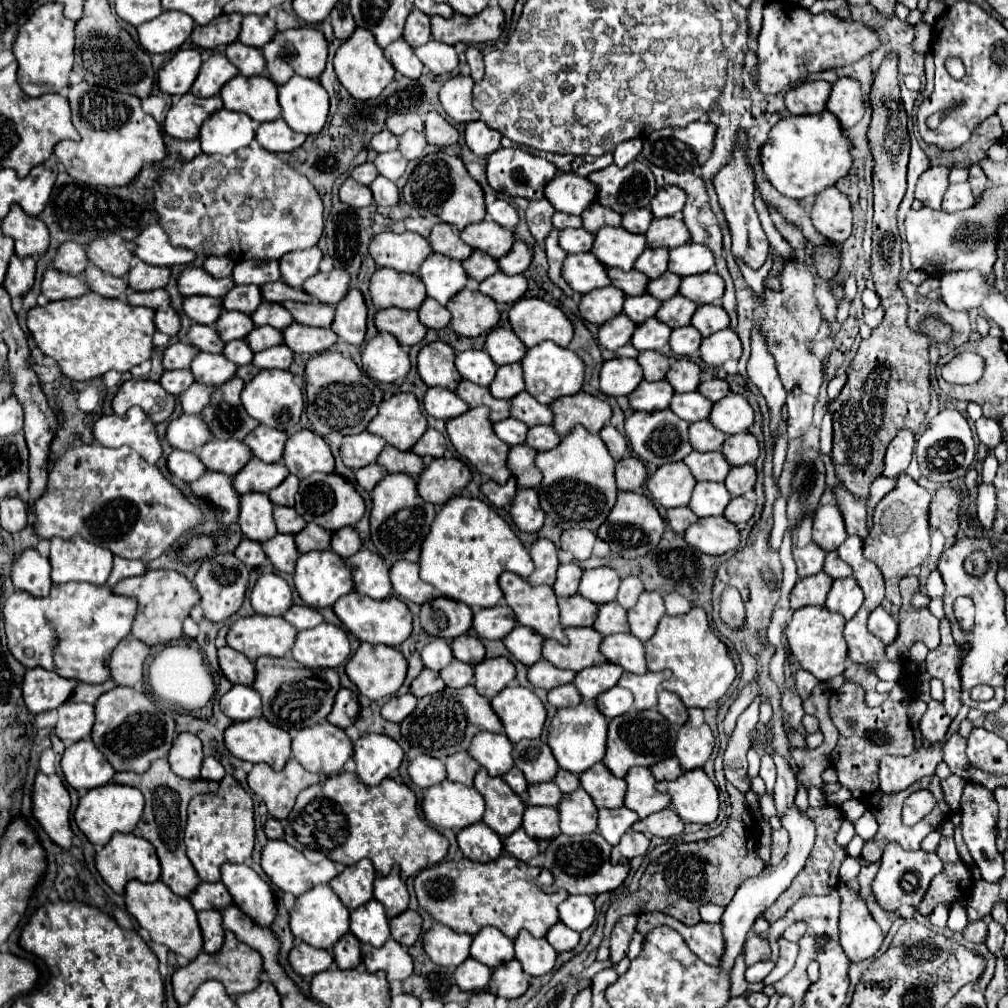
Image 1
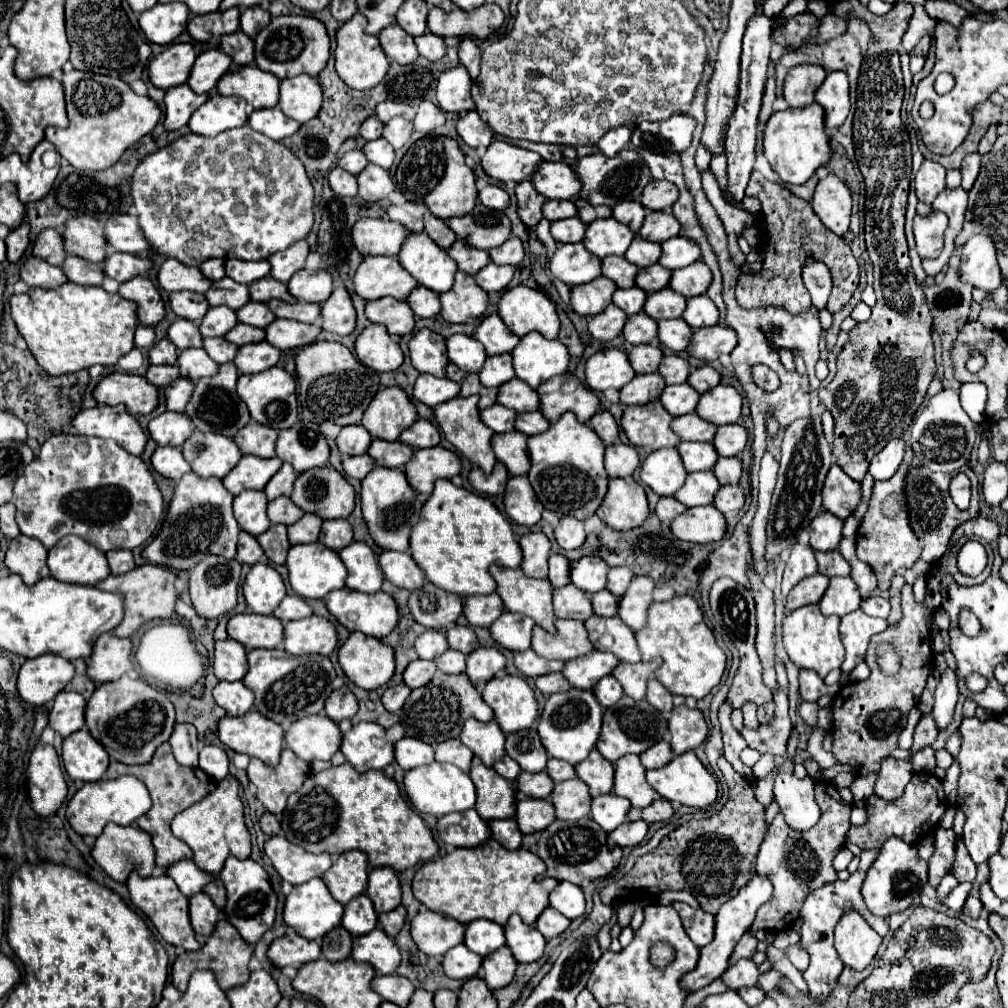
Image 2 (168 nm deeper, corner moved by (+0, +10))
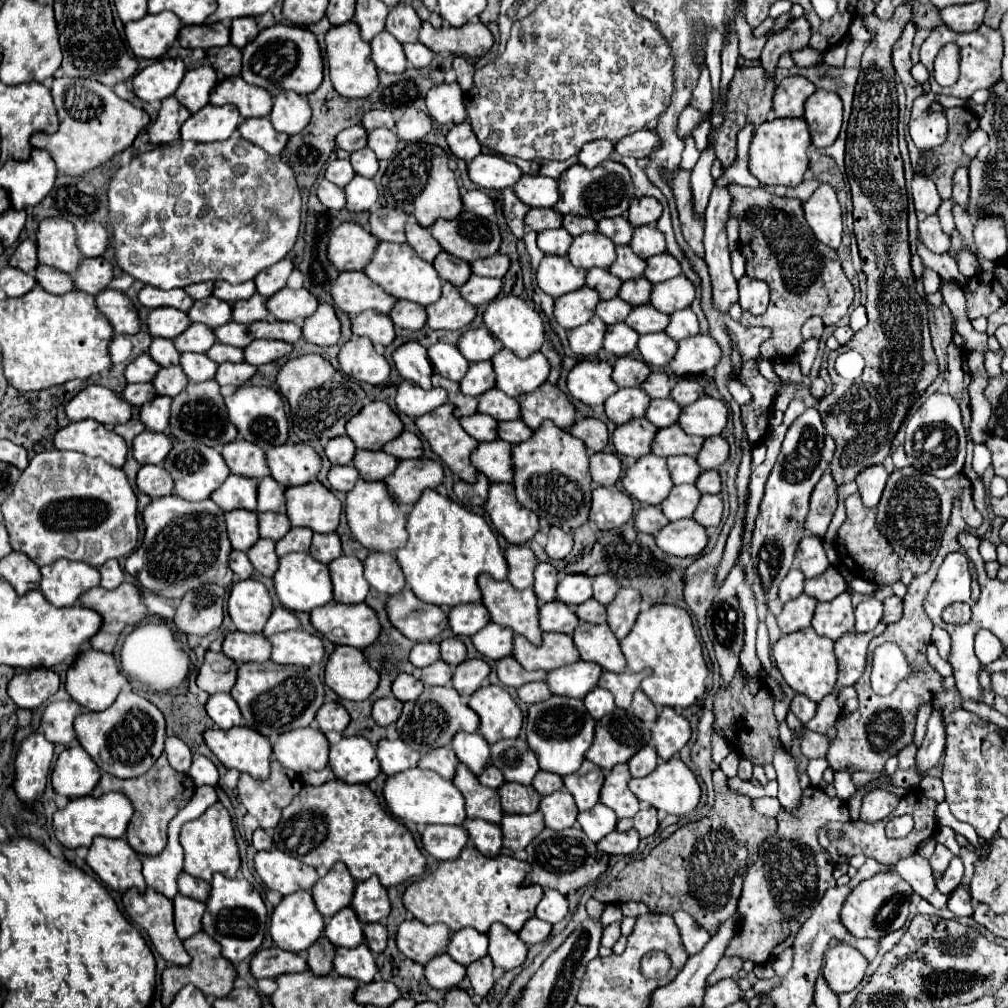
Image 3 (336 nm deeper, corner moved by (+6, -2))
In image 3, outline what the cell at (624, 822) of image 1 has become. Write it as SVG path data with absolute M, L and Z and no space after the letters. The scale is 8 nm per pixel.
M595 804L591 810L579 812L577 822L581 824L583 832L587 834L587 838L591 842L599 842L603 836L607 836L609 832L615 830L617 824L617 816L611 808L607 808L605 804Z

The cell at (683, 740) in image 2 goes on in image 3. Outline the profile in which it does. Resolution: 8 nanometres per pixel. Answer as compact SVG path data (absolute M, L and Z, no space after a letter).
M665 706L665 708L661 708L661 712L655 720L651 738L655 742L657 756L661 760L669 760L689 742L691 726L681 714L677 714L673 708Z

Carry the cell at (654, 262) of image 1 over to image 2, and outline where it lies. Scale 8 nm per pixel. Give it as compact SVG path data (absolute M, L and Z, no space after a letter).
M637 236L637 238L631 242L631 246L629 246L627 254L625 254L625 258L627 258L629 262L633 262L637 268L653 266L655 262L659 262L659 256L661 256L661 244L647 242L647 240L643 240L641 236Z

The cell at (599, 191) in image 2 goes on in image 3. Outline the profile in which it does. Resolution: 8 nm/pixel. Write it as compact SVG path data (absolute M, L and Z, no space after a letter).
M605 160L591 170L581 164L575 164L559 176L557 184L559 184L559 202L553 206L553 210L557 210L559 214L589 216L593 220L625 216L629 202L635 198L629 170L615 160Z

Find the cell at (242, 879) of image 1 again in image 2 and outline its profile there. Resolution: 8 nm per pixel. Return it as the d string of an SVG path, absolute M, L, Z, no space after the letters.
M229 856L225 860L225 866L223 866L219 878L221 878L221 882L227 888L227 906L223 910L227 920L239 930L239 934L249 944L255 944L273 926L273 920L275 920L277 894L271 888L269 874L251 858L237 860L237 858Z

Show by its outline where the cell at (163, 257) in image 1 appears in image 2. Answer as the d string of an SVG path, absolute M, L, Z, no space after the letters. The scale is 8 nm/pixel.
M121 214L115 218L109 218L105 222L105 236L113 250L117 252L143 252L151 250L151 242L145 238L139 218L135 214Z

